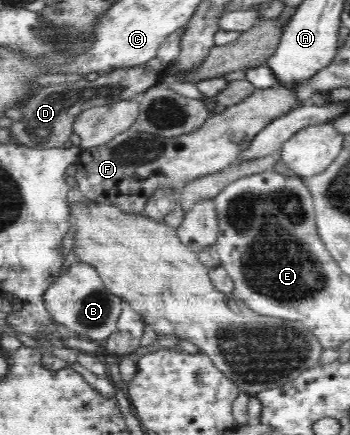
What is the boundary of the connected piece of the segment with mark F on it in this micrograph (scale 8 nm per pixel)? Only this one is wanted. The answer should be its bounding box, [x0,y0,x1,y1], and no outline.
[74,84,301,214]

